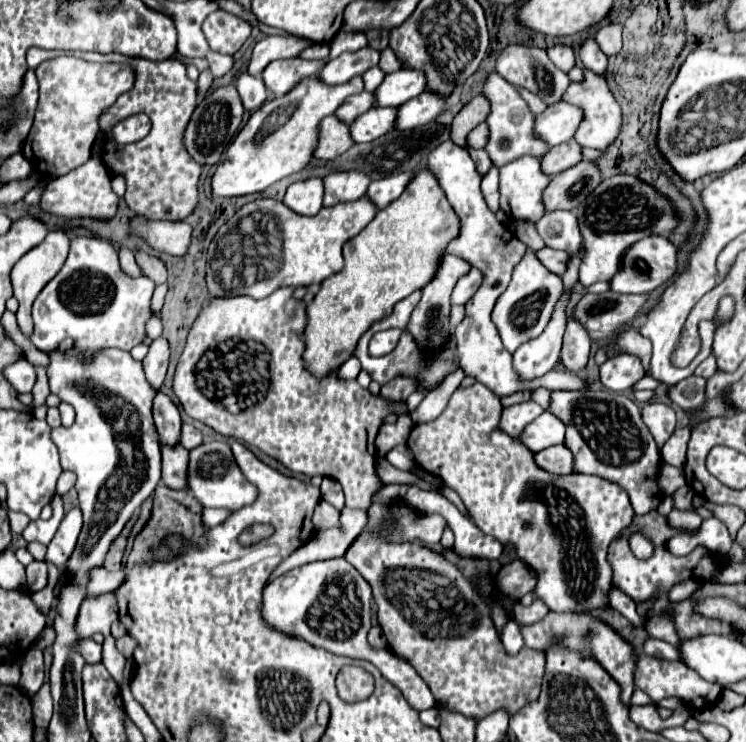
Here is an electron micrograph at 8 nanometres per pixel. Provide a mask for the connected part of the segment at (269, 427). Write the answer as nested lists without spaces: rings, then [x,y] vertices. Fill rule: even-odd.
[[[281,287],[275,293],[271,293],[267,299],[251,299],[251,297],[229,297],[229,299],[211,299],[209,305],[203,307],[201,315],[197,317],[197,321],[193,323],[189,337],[187,337],[187,345],[183,349],[183,355],[179,359],[175,377],[173,377],[173,391],[179,399],[179,403],[183,405],[185,413],[189,417],[193,417],[195,421],[205,423],[207,427],[215,429],[221,435],[227,437],[235,437],[239,441],[245,441],[247,445],[255,445],[261,451],[265,451],[267,455],[275,457],[277,461],[281,461],[285,467],[289,467],[295,473],[303,473],[307,477],[313,475],[323,475],[323,477],[331,477],[337,479],[343,485],[345,491],[345,505],[353,507],[353,509],[369,509],[373,503],[373,493],[381,487],[381,479],[377,477],[375,471],[375,435],[383,423],[385,415],[397,413],[397,415],[407,415],[407,405],[405,403],[387,403],[381,395],[375,397],[371,395],[367,389],[363,389],[355,379],[353,381],[341,381],[337,379],[337,375],[329,375],[323,379],[313,377],[305,367],[303,367],[303,329],[305,329],[305,303],[293,299],[293,289],[291,287]]]

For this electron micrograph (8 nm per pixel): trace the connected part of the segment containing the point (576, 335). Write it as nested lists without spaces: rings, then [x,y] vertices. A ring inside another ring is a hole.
[[[569,319],[567,331],[563,337],[563,351],[561,351],[561,361],[567,371],[577,373],[585,369],[587,361],[591,355],[591,339],[587,331],[577,323],[575,319]]]

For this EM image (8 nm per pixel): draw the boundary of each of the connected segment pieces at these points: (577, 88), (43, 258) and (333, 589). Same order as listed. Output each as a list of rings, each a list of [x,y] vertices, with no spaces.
[[[583,69],[583,81],[581,83],[571,83],[567,87],[567,91],[565,91],[565,95],[563,95],[561,101],[575,103],[577,107],[583,109],[583,121],[581,121],[579,131],[575,135],[575,141],[579,145],[605,151],[615,141],[615,137],[619,135],[619,129],[621,129],[621,107],[615,101],[613,93],[609,91],[607,81],[603,77],[593,75],[591,71],[585,71]]]
[[[49,231],[49,235],[31,251],[27,251],[23,255],[21,261],[17,261],[11,269],[11,283],[13,283],[13,295],[19,301],[19,311],[17,315],[17,323],[21,333],[29,339],[29,335],[33,335],[33,319],[31,319],[31,305],[35,301],[35,297],[41,293],[41,289],[59,273],[59,269],[63,267],[65,259],[67,259],[67,251],[69,251],[69,237],[63,231]]]
[[[339,557],[331,561],[307,563],[277,577],[263,591],[261,615],[265,623],[271,625],[275,631],[295,635],[297,639],[305,639],[307,643],[337,655],[371,661],[383,673],[385,679],[389,679],[403,691],[405,699],[417,711],[433,707],[435,699],[429,687],[407,661],[395,657],[387,649],[375,649],[369,645],[367,641],[367,633],[371,629],[369,611],[371,611],[369,583],[351,563],[347,563],[345,557]]]

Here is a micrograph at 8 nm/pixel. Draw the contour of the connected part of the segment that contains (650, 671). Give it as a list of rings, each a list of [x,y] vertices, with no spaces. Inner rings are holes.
[[[641,653],[641,663],[635,669],[635,685],[641,691],[645,691],[655,703],[659,703],[661,699],[667,699],[667,697],[677,697],[689,709],[705,709],[705,707],[715,705],[723,691],[723,687],[719,683],[709,683],[709,681],[701,679],[693,669],[685,667],[681,661],[665,661],[665,659],[649,657],[645,653]]]

